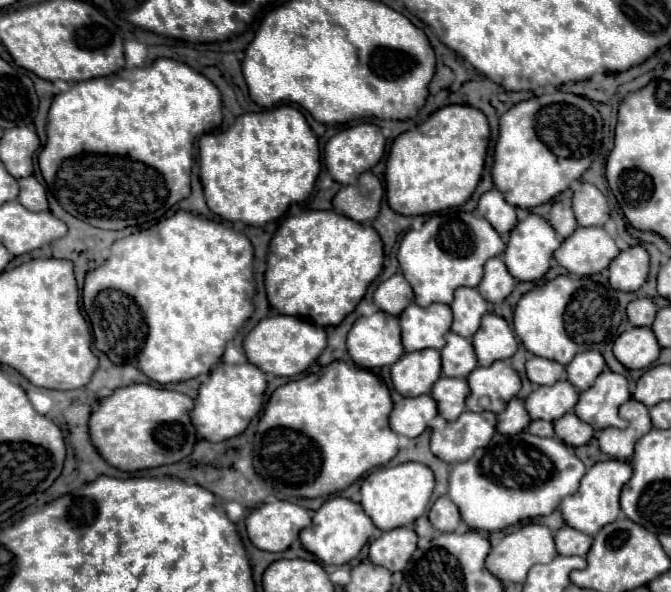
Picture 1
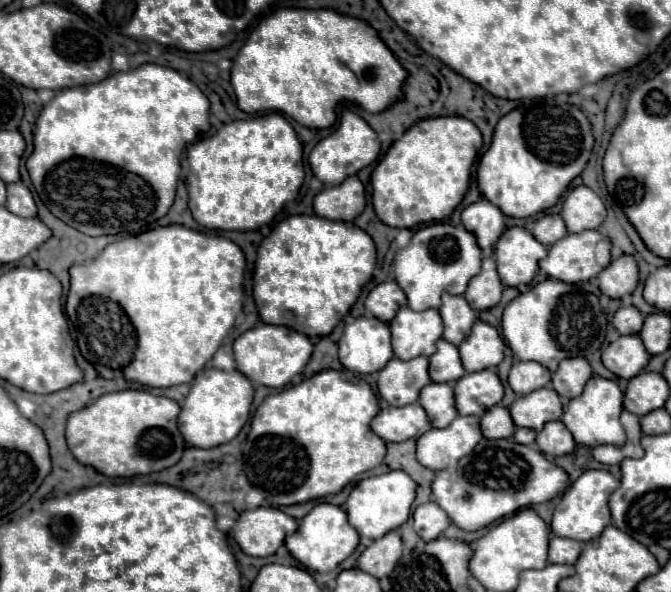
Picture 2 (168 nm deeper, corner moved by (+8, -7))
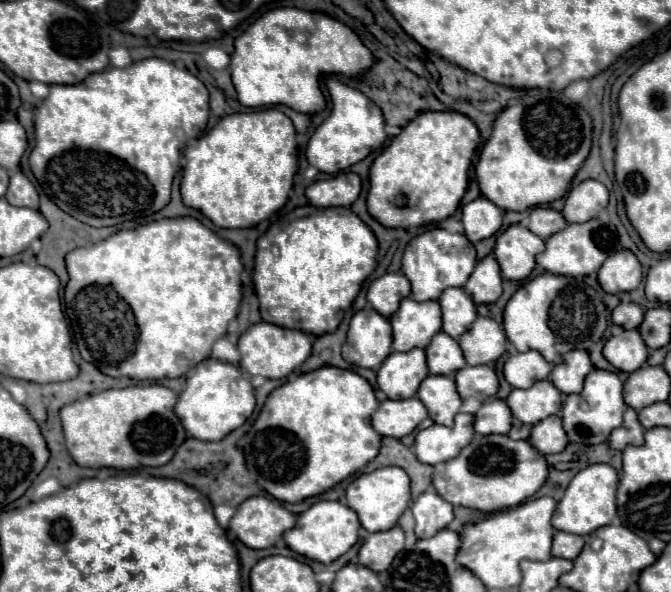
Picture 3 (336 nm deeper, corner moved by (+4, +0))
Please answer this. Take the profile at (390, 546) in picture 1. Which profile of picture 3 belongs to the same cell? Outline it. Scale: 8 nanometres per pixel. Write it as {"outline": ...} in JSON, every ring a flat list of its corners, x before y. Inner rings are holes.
{"outline":[[394,526,386,532,370,534,368,540,362,544,358,558,362,566,374,572,384,572,390,568,400,550,404,550,404,530,400,526]]}

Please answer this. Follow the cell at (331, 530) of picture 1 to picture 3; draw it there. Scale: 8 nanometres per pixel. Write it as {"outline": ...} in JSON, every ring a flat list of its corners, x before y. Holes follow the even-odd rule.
{"outline":[[320,500,298,516,296,526,284,532,284,540,290,546,290,550,294,550,296,554,302,554,322,564,330,564,342,554,346,554,358,542,358,530,360,530,360,520,356,512,352,512,348,506,340,502]]}

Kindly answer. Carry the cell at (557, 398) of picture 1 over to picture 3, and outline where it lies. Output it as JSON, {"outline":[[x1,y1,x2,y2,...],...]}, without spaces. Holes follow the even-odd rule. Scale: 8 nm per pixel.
{"outline":[[540,380,528,390,512,390,506,398,512,416,524,424,536,424,562,408,562,394,550,380]]}

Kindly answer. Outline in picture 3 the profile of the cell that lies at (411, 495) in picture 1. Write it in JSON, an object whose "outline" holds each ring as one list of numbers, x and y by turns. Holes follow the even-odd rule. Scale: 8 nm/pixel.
{"outline":[[378,468,370,474,362,474,346,488,348,506,358,514,360,524,368,532,384,532,396,526,398,518,410,504,410,480,402,468]]}

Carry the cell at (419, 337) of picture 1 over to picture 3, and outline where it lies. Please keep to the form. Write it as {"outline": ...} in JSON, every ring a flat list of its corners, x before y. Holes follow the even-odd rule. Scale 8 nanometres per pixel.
{"outline":[[404,298,396,314,390,316,394,330,392,350,408,352,412,348,426,348,436,332,440,332,440,304,436,300,416,302]]}

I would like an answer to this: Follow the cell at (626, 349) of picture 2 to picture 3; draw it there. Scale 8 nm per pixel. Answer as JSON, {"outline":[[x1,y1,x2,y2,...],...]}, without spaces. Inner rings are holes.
{"outline":[[624,330,612,336,604,346,604,358,622,372,634,372,648,360,648,346,644,344,638,330]]}

